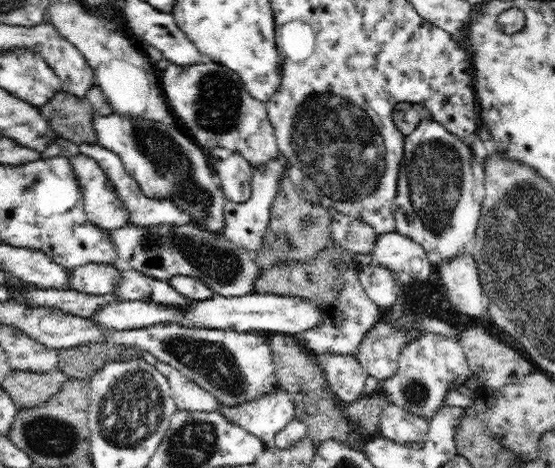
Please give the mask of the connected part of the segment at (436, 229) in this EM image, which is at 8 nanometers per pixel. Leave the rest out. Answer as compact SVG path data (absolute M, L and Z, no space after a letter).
M422 119L409 135L405 135L403 148L397 193L393 202L397 230L422 245L427 253L438 252L441 262L470 252L473 248L472 235L476 232L482 209L473 196L474 177L470 166L474 166L474 150L470 150L460 137L448 132L434 119Z

